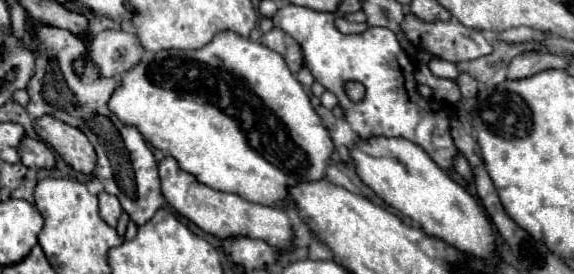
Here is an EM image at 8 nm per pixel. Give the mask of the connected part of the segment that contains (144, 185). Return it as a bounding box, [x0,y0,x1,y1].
[27,26,163,226]

